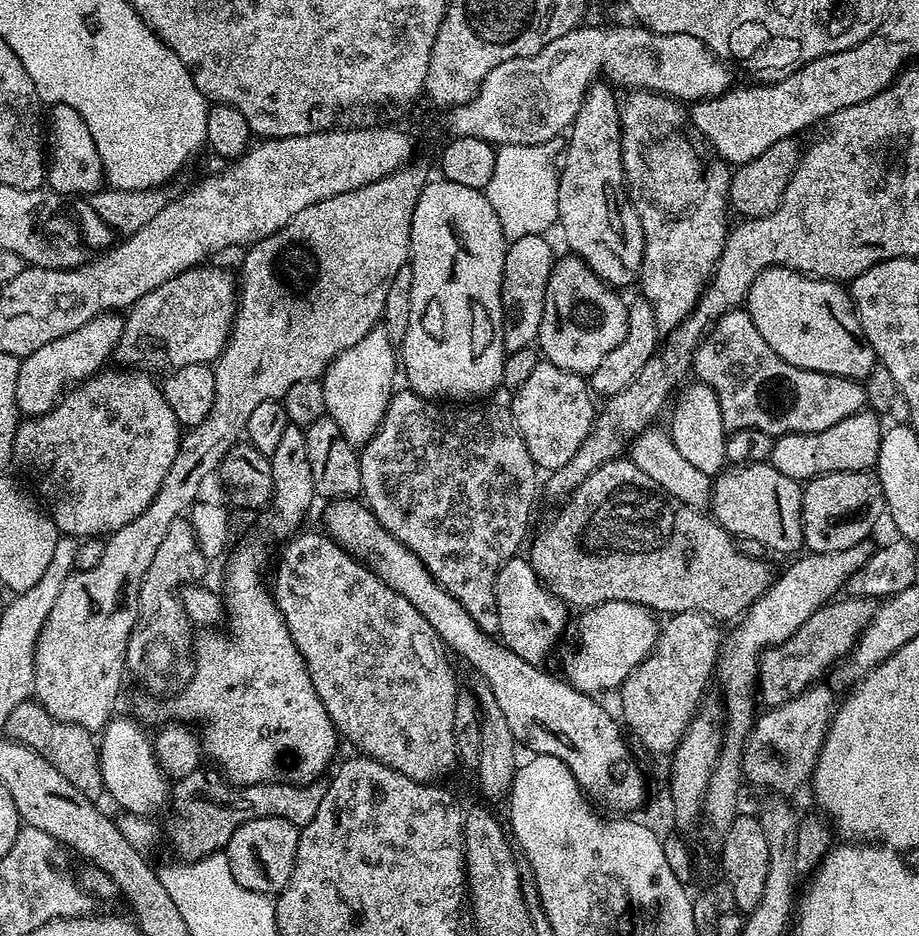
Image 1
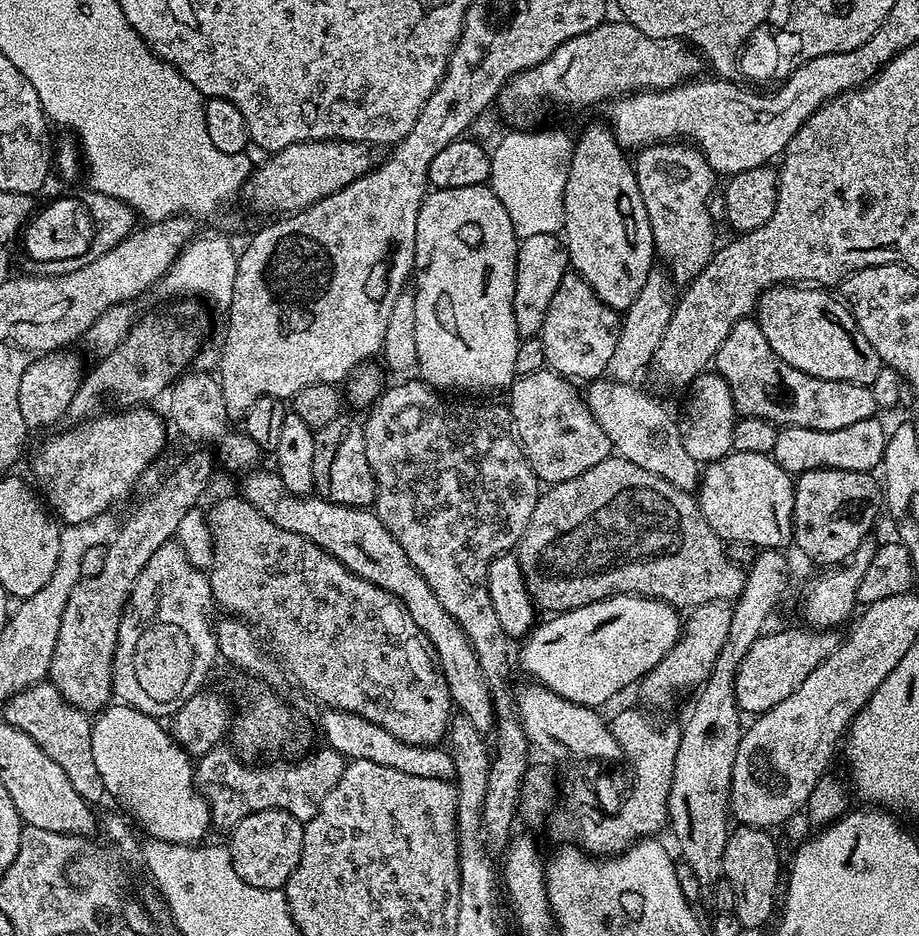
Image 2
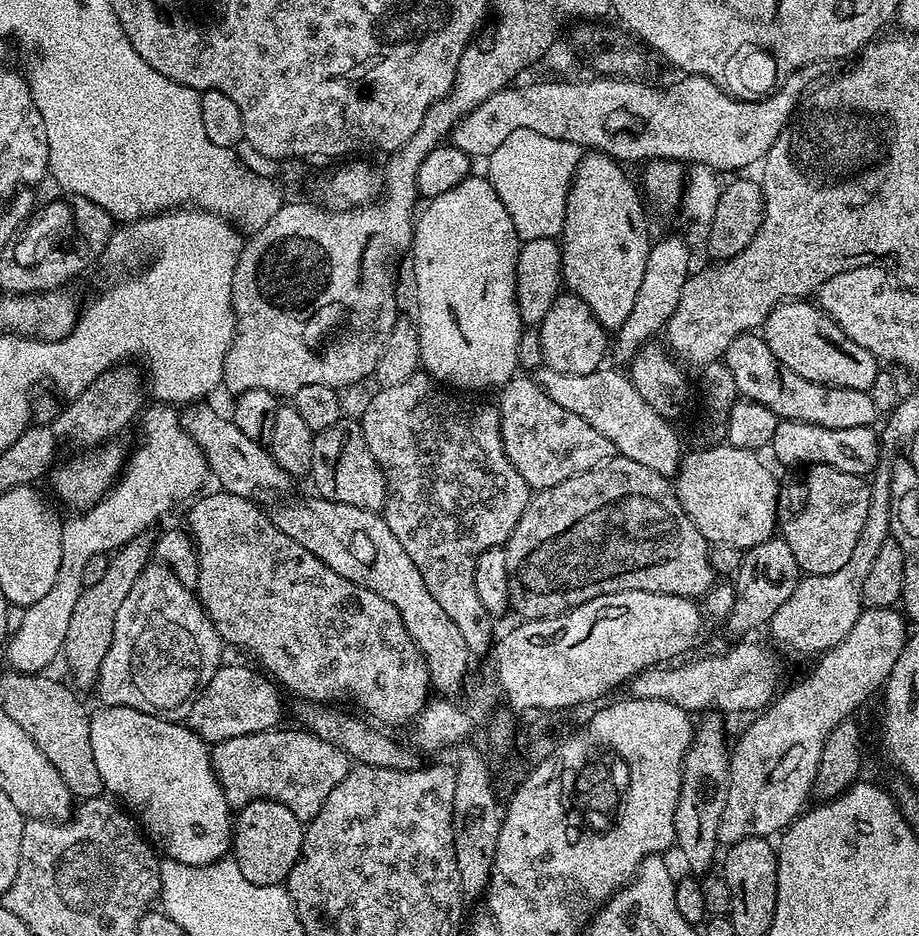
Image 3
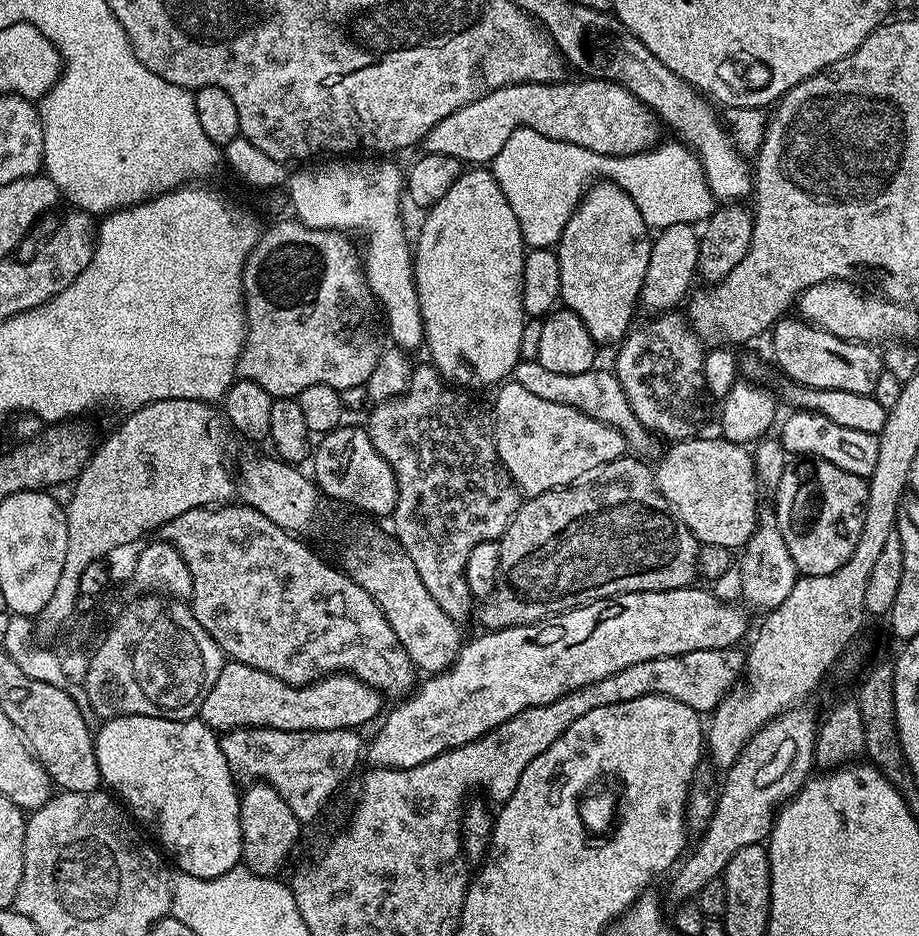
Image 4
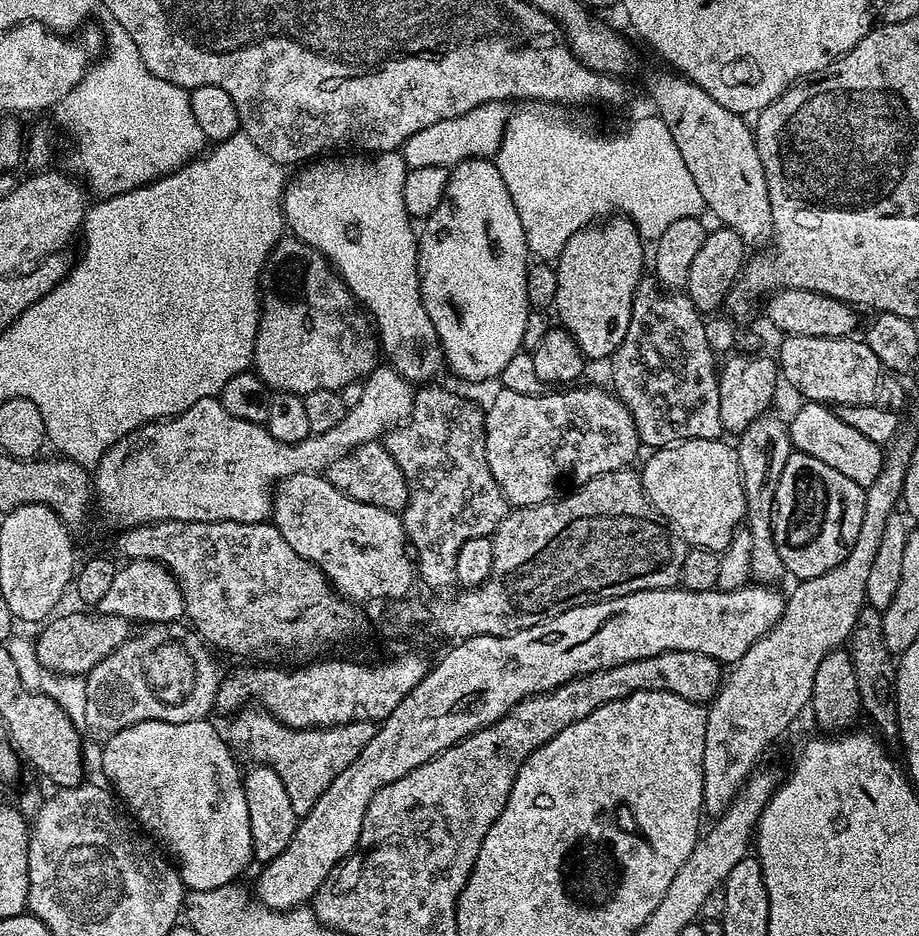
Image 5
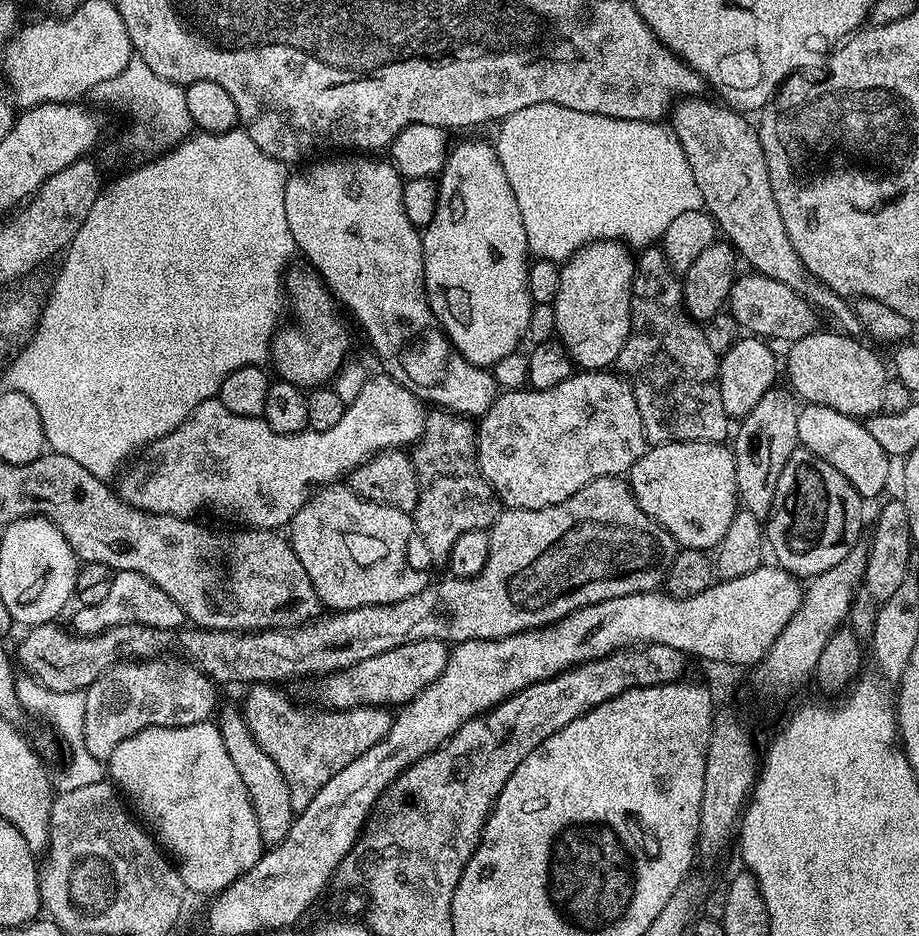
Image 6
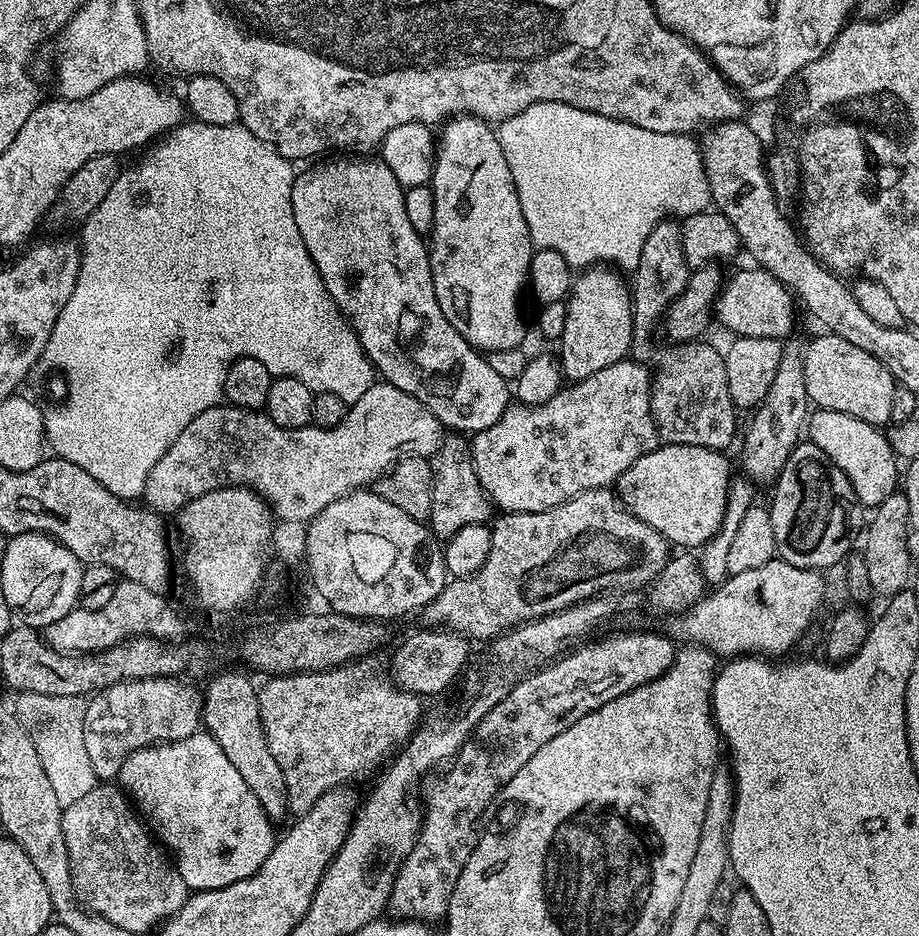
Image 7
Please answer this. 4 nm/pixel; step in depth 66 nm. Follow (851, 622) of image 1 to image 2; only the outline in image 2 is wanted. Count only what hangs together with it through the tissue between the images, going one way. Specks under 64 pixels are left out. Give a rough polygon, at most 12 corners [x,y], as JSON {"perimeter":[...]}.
{"perimeter":[[835,631],[761,634],[736,667],[741,713],[790,698],[841,642]]}

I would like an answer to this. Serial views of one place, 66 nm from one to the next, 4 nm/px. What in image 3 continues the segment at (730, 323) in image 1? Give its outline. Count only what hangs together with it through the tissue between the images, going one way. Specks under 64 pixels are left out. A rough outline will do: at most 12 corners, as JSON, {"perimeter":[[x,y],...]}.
{"perimeter":[[763,335],[730,342],[722,361],[739,395],[780,420],[871,428],[867,391],[810,382]]}

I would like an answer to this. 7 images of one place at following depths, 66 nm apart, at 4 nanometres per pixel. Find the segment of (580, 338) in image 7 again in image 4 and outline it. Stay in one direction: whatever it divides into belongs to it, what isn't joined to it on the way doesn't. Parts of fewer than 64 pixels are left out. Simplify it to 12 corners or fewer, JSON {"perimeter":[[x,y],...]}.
{"perimeter":[[593,183],[554,246],[560,300],[597,345],[627,336],[652,241]]}

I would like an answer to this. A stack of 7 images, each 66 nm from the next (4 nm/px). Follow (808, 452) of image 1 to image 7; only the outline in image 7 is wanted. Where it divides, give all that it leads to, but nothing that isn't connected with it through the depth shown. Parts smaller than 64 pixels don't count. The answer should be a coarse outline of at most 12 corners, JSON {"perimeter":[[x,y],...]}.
{"perimeter":[[816,408],[806,436],[865,509],[897,491],[879,427]]}

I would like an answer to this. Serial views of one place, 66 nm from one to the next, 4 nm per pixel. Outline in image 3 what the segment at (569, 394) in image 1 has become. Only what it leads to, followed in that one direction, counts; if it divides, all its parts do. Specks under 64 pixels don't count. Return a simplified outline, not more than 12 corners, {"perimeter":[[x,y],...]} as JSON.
{"perimeter":[[517,374],[498,407],[529,488],[617,455],[610,438]]}

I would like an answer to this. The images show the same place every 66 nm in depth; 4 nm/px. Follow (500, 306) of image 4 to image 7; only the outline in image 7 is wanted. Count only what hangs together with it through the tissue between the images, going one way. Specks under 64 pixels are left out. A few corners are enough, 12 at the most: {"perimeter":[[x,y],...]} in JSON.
{"perimeter":[[493,125],[434,144],[438,306],[481,353],[520,348],[534,249]]}

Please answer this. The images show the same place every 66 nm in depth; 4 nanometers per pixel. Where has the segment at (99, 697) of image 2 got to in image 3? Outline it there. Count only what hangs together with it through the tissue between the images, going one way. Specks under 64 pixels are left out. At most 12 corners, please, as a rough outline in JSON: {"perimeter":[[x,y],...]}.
{"perimeter":[[135,536],[109,559],[70,614],[62,656],[95,685],[118,606],[153,556]]}

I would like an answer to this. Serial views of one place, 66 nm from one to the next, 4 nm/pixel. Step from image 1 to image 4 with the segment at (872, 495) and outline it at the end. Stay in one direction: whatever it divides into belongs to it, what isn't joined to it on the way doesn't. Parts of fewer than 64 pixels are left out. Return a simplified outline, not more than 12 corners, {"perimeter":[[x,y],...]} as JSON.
{"perimeter":[[785,463],[778,530],[800,576],[834,574],[862,534],[865,477]]}

